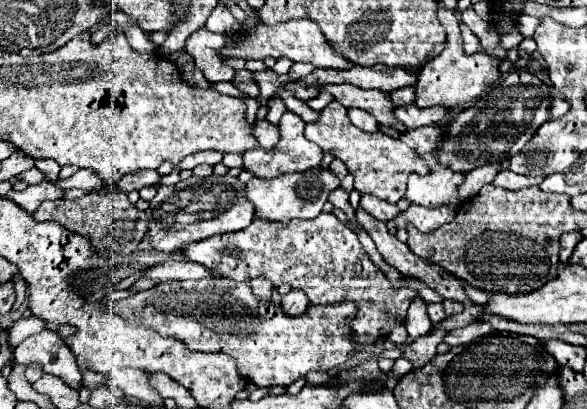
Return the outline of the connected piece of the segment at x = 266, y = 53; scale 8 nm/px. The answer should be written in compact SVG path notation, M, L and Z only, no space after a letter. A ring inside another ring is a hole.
M297 19L297 21L285 21L273 27L259 25L255 31L247 31L241 35L241 45L235 45L233 49L223 47L221 55L225 57L241 57L241 59L265 59L265 57L289 57L291 61L301 61L301 63L311 63L315 67L331 67L331 69L345 69L351 67L347 59L341 59L337 51L325 43L325 37L321 37L321 31L317 23L311 19Z

